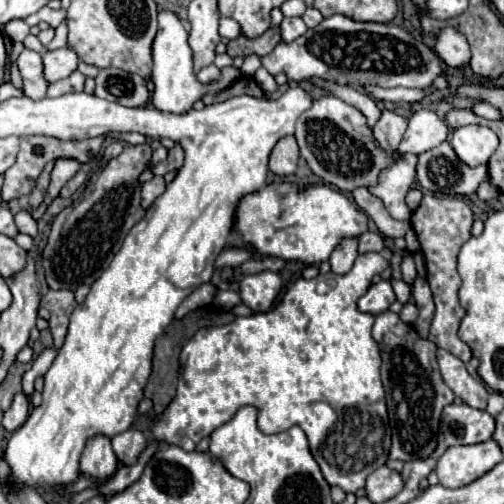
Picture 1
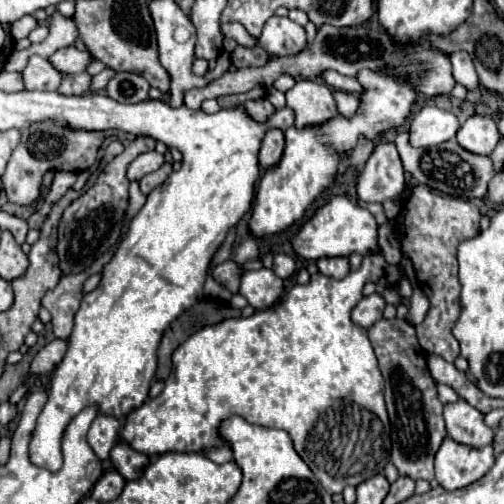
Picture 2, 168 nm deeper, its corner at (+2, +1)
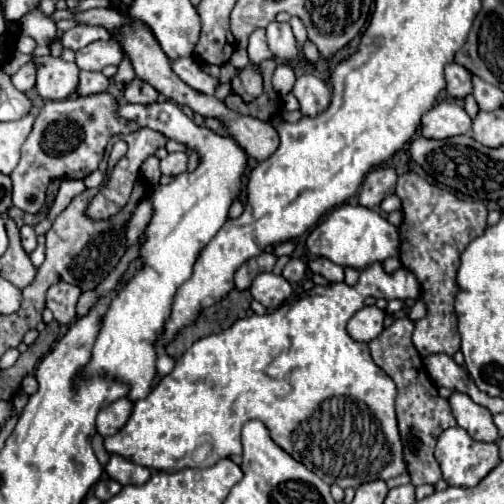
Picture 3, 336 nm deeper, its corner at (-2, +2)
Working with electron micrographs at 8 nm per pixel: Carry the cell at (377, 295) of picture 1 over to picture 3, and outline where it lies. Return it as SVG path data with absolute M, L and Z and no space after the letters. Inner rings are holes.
M366 306L350 318L346 332L352 340L370 342L384 330L382 324L384 324L384 312L378 310L376 306Z

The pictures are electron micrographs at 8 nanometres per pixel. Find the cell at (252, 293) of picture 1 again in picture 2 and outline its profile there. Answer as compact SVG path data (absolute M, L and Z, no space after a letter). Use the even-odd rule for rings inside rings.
M272 269L246 271L240 279L240 295L248 299L254 309L270 309L282 295L282 279Z

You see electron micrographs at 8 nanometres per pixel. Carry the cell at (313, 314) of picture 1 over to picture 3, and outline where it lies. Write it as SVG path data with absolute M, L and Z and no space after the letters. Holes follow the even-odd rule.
M372 264L370 268L360 272L356 286L346 286L344 282L340 282L330 284L328 288L314 288L316 290L284 302L274 312L268 312L264 316L252 314L248 318L236 320L228 330L220 334L198 340L190 350L182 354L174 370L164 376L146 398L134 404L134 410L124 428L114 436L104 438L106 452L126 456L128 460L134 460L134 464L162 472L178 472L178 468L208 468L214 466L220 458L242 454L242 426L248 420L260 420L268 428L270 438L284 452L302 462L328 484L358 488L364 482L388 480L406 474L408 470L394 412L396 386L390 376L374 364L366 344L354 342L346 334L346 324L364 306L364 300L368 296L387 301L406 298L416 300L420 296L418 280L406 268L400 268L394 274L386 274L382 270L382 264Z

